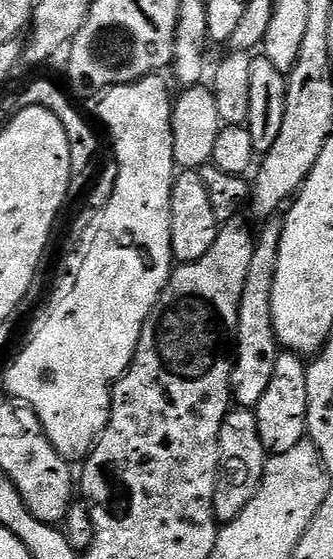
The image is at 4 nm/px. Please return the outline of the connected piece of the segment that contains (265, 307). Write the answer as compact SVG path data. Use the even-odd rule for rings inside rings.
M271 217L262 224L263 232L258 232L253 249L253 258L249 260L249 273L245 273L245 289L241 289L241 301L237 313L237 329L233 332L233 366L231 368L231 394L240 408L253 409L261 401L261 393L265 393L270 378L273 377L274 365L280 355L279 339L275 336L273 325L273 281L277 277L277 257L281 245L283 224L278 218Z

